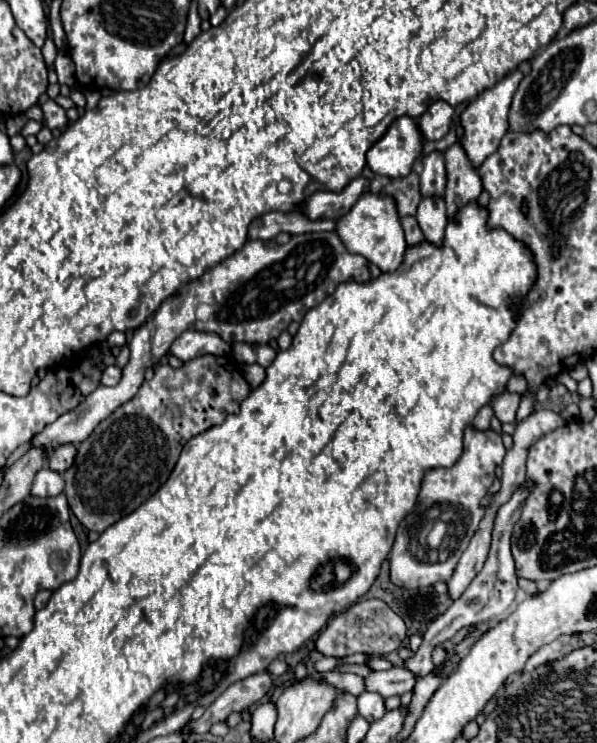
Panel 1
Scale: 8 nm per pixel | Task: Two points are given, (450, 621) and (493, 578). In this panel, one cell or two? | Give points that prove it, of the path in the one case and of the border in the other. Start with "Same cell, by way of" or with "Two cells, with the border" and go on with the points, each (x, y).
Same cell, by way of (476, 607)

